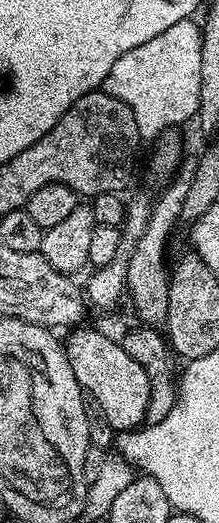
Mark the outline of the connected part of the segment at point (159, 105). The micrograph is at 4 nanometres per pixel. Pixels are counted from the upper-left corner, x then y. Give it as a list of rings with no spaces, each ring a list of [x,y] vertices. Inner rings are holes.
[[[190,18],[175,22],[175,26],[151,38],[151,42],[143,42],[143,46],[135,46],[135,50],[127,50],[127,54],[111,66],[111,74],[107,74],[103,91],[131,106],[142,141],[156,141],[163,133],[174,129],[175,124],[198,115],[201,106],[201,29],[195,21]]]

